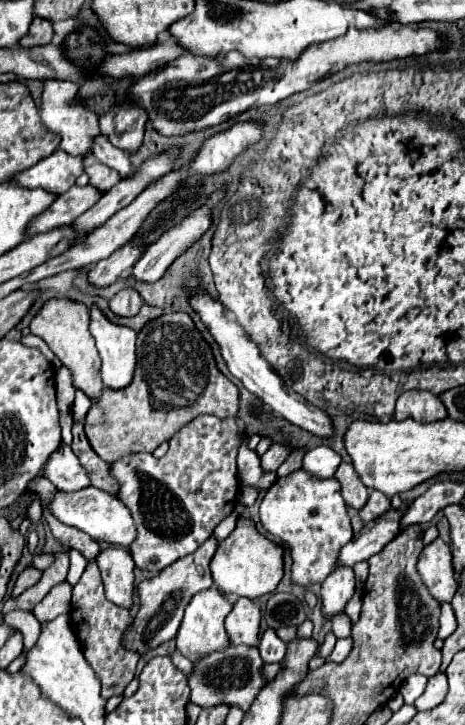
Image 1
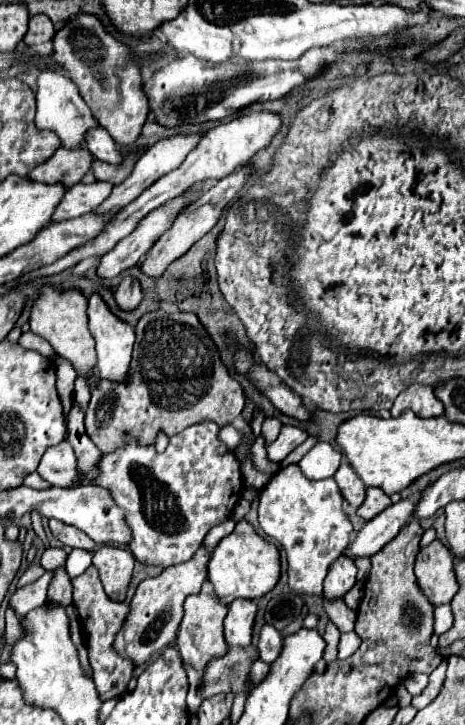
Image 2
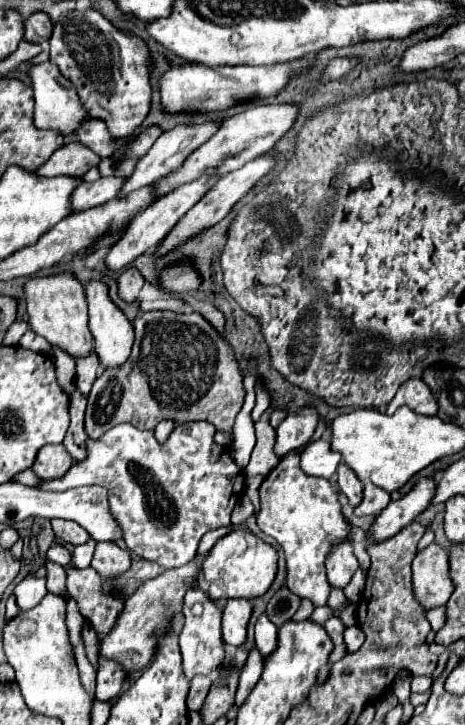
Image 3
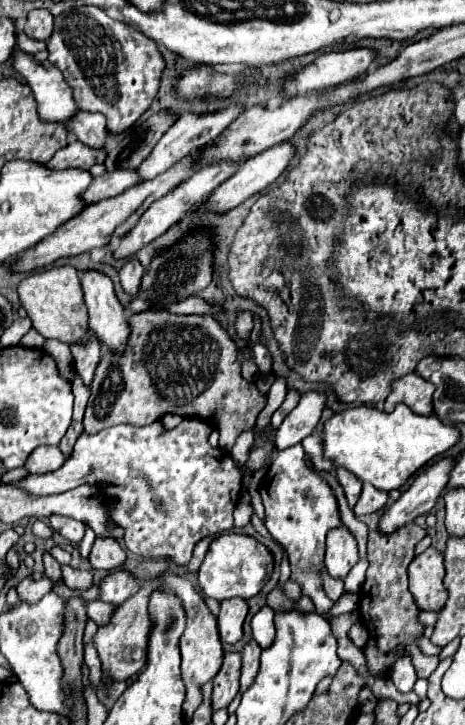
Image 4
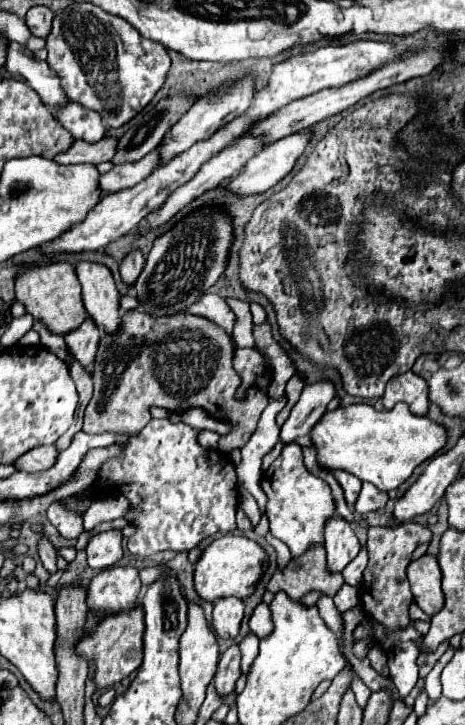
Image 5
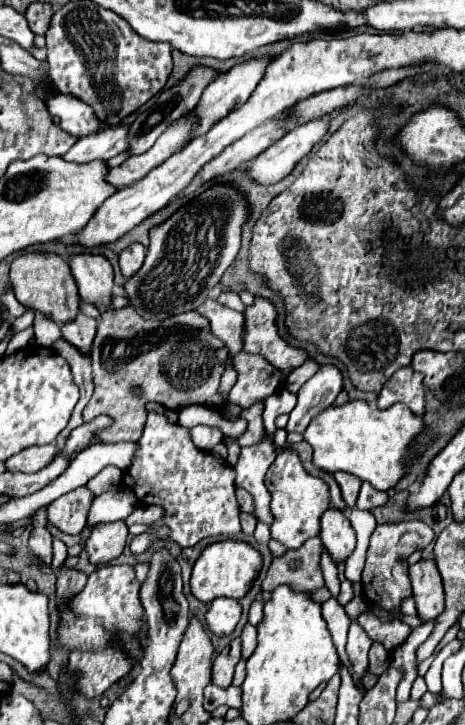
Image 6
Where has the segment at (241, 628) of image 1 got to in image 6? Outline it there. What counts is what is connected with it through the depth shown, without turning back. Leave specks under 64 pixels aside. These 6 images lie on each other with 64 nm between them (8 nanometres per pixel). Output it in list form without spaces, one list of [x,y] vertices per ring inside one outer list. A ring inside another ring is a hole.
[[[216,598],[212,604],[210,604],[210,610],[206,614],[206,622],[208,622],[208,628],[218,634],[218,636],[226,636],[226,634],[232,634],[238,620],[240,620],[240,614],[242,614],[242,606],[238,600],[234,598]]]

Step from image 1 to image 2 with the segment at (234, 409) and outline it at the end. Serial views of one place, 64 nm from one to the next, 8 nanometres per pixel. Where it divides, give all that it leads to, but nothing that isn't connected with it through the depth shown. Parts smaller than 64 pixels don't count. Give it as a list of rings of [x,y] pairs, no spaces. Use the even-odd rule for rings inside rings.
[[[156,310],[142,316],[136,324],[136,346],[128,380],[124,384],[108,384],[108,380],[100,380],[100,384],[92,390],[90,404],[84,412],[86,434],[102,454],[110,454],[124,446],[124,436],[136,438],[138,444],[154,446],[156,436],[160,432],[164,432],[166,436],[174,436],[182,432],[182,428],[188,428],[188,424],[196,424],[200,420],[216,420],[216,424],[226,426],[236,416],[240,416],[242,408],[244,408],[242,386],[238,384],[238,380],[232,378],[228,368],[222,364],[218,348],[210,340],[204,326],[198,322],[196,314],[190,312],[168,314],[164,310]]]

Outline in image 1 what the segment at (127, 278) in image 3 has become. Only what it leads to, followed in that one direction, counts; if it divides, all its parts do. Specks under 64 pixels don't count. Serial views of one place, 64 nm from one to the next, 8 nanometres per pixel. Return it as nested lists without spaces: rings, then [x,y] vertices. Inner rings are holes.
[[[126,288],[126,290],[120,290],[112,300],[110,300],[110,310],[116,314],[116,316],[136,316],[140,312],[140,306],[142,306],[142,298],[136,290],[132,288]]]

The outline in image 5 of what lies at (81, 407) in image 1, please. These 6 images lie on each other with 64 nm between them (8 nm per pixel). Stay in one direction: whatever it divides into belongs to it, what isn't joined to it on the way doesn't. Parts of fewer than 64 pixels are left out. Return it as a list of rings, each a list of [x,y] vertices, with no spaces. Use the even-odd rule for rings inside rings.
[[[86,318],[84,324],[78,330],[70,332],[64,340],[66,340],[66,346],[72,352],[72,356],[88,372],[92,372],[92,364],[94,364],[94,358],[96,358],[96,350],[98,350],[100,338],[102,338],[102,332],[96,326],[92,326],[92,322]]]

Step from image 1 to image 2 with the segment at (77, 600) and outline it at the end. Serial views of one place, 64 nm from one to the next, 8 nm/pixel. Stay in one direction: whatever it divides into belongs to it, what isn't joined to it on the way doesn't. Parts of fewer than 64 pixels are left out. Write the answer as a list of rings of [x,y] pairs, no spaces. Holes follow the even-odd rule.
[[[90,566],[82,576],[78,576],[76,580],[72,580],[74,584],[74,606],[78,610],[78,622],[82,626],[82,634],[84,634],[84,644],[88,650],[88,662],[92,668],[92,678],[96,682],[96,690],[100,694],[100,700],[110,700],[110,698],[118,698],[124,694],[126,684],[132,678],[134,672],[134,662],[132,658],[122,658],[114,648],[114,638],[120,632],[126,616],[128,616],[128,606],[124,602],[114,602],[108,600],[108,596],[104,594],[102,582],[98,578],[98,570],[94,566]]]

